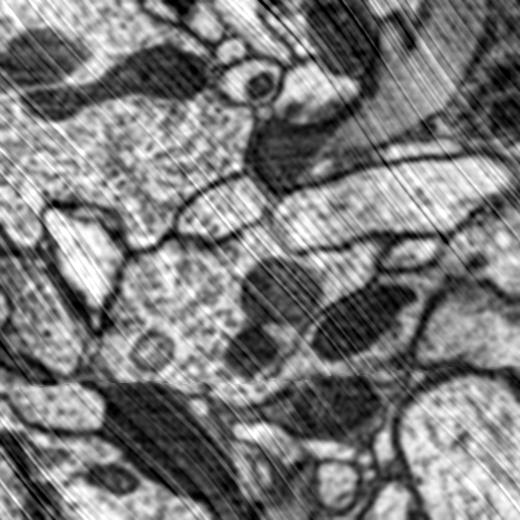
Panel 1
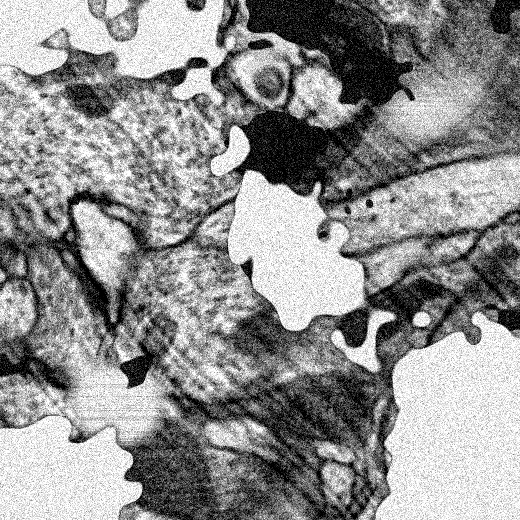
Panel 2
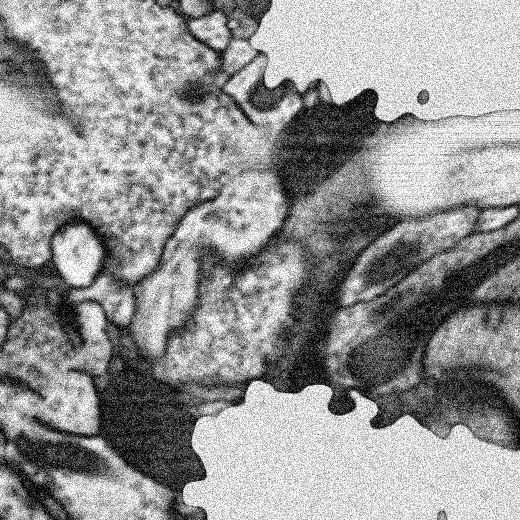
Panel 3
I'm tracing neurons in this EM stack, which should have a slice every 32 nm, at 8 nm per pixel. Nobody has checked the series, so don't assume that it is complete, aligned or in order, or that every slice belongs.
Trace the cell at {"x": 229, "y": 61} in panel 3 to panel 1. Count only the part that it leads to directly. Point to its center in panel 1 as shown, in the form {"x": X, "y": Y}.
{"x": 231, "y": 50}

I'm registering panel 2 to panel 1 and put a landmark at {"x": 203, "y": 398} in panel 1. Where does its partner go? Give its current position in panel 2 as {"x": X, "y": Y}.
{"x": 172, "y": 397}

